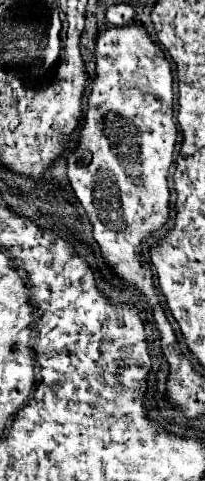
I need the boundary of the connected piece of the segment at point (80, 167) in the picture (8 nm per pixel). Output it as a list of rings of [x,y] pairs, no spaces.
[[[123,25],[111,27],[99,33],[95,43],[95,83],[93,91],[87,99],[85,125],[79,137],[79,145],[75,153],[67,157],[67,175],[71,187],[81,201],[83,209],[93,227],[93,239],[99,243],[105,261],[111,271],[135,287],[147,298],[155,325],[161,335],[161,348],[177,347],[177,336],[167,315],[161,309],[160,298],[154,285],[153,273],[149,261],[143,257],[143,243],[149,235],[155,235],[161,227],[167,225],[169,219],[169,183],[167,173],[173,163],[175,143],[177,143],[177,127],[173,121],[173,73],[171,65],[165,59],[163,51],[149,39],[143,27],[139,25]]]

